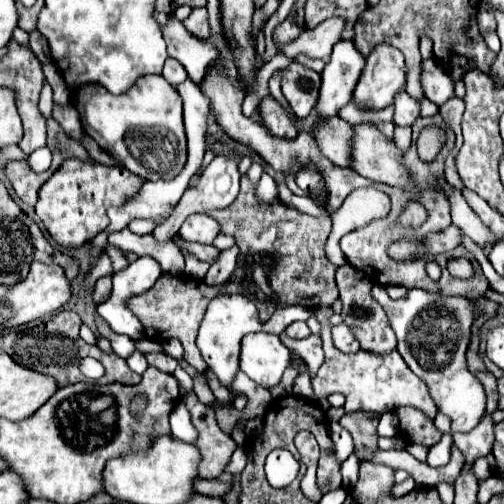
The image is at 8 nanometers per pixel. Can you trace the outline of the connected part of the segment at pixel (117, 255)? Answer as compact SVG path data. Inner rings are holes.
M108 245L108 247L106 247L106 251L108 251L110 259L112 259L112 265L114 265L114 273L116 273L116 271L120 271L120 269L124 269L124 267L128 265L128 261L124 259L124 253L120 253L116 247Z

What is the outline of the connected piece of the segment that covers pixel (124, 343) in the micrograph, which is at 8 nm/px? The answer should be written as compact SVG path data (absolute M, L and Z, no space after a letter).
M98 319L98 331L110 339L114 353L120 355L122 359L128 359L128 357L136 351L136 345L134 345L134 341L132 341L128 335L118 335L118 333L114 333L114 331L108 327L108 323L102 321L102 319Z

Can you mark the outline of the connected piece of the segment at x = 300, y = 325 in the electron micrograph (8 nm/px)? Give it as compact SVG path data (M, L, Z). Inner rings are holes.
M296 321L286 329L286 335L292 337L292 339L306 339L310 335L310 329L304 321Z

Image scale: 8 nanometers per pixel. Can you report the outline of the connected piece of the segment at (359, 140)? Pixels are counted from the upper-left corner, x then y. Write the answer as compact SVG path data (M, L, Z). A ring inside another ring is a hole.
M374 123L354 125L350 169L370 181L408 189L408 185L412 183L408 181L408 171L400 161L402 153L398 151L398 147L388 141Z

